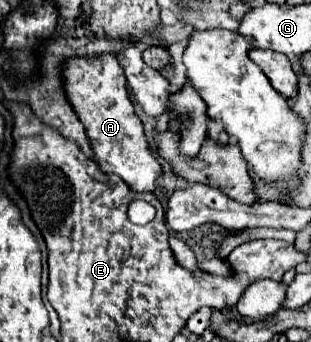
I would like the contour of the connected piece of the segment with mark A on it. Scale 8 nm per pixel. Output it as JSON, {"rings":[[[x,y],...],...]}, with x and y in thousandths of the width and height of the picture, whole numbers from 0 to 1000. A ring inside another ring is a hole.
{"rings":[[[367,158],[315,170],[225,170],[206,193],[212,275],[251,345],[277,368],[296,444],[315,485],[341,509],[379,509],[437,561],[502,561],[514,550],[521,485],[495,456],[463,368],[431,327],[431,304],[405,263],[405,222]]]}

